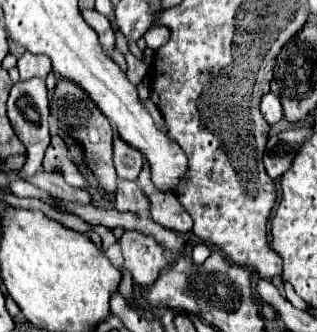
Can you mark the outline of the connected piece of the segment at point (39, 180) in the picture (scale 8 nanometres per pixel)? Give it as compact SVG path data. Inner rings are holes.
M39 170L31 180L33 186L49 192L51 196L55 196L57 200L61 202L77 202L77 204L91 204L91 194L87 190L81 190L81 188L73 188L69 186L63 176L57 176L57 174L47 174L43 170Z

